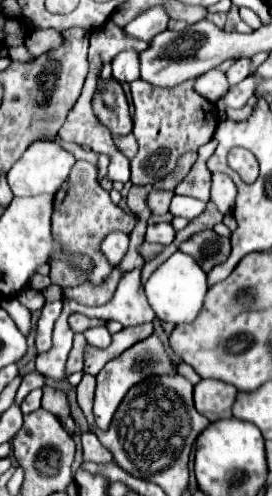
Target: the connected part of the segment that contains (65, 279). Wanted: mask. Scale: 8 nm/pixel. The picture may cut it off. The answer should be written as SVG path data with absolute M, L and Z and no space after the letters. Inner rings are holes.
M77 162L69 174L69 180L63 184L63 188L55 194L55 212L53 212L53 234L59 238L69 250L89 254L95 262L95 270L89 274L83 274L79 270L73 270L65 262L53 262L51 264L51 280L57 286L81 286L83 282L91 282L95 286L103 284L103 280L111 274L113 266L105 256L101 256L101 240L109 232L125 232L129 234L136 225L136 217L118 205L113 204L109 198L109 192L105 192L97 184L97 166L89 162Z

